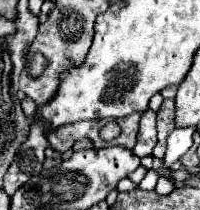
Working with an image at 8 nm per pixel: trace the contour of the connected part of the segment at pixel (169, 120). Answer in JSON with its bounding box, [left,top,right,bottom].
[154,98,176,160]

